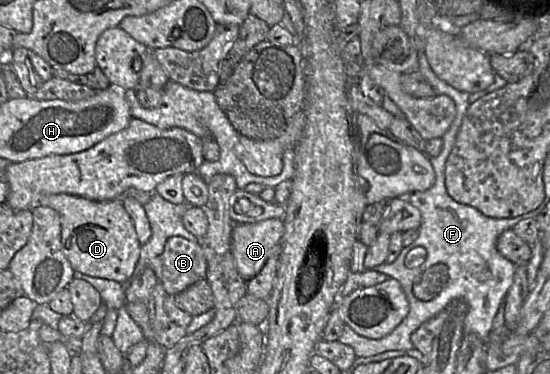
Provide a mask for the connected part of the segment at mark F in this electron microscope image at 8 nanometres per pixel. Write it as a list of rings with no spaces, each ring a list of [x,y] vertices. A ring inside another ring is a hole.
[[[419,54],[418,70],[436,94],[448,96],[454,101],[456,113],[449,129],[442,136],[441,152],[430,158],[435,172],[433,184],[425,191],[407,193],[399,197],[417,207],[421,212],[422,220],[418,228],[418,238],[404,247],[394,261],[385,261],[372,268],[400,282],[409,302],[409,312],[389,334],[380,339],[364,337],[345,325],[338,341],[351,346],[357,358],[373,356],[385,351],[413,349],[412,334],[453,300],[461,300],[466,305],[463,321],[464,333],[475,334],[485,342],[506,294],[513,284],[517,269],[517,266],[500,254],[496,241],[502,232],[512,228],[526,217],[523,218],[522,215],[513,218],[485,216],[476,208],[455,201],[446,190],[445,164],[469,106],[469,93],[461,92],[438,78],[424,54]],[[418,246],[426,249],[426,259],[421,265],[409,268],[405,264],[406,256]]]

